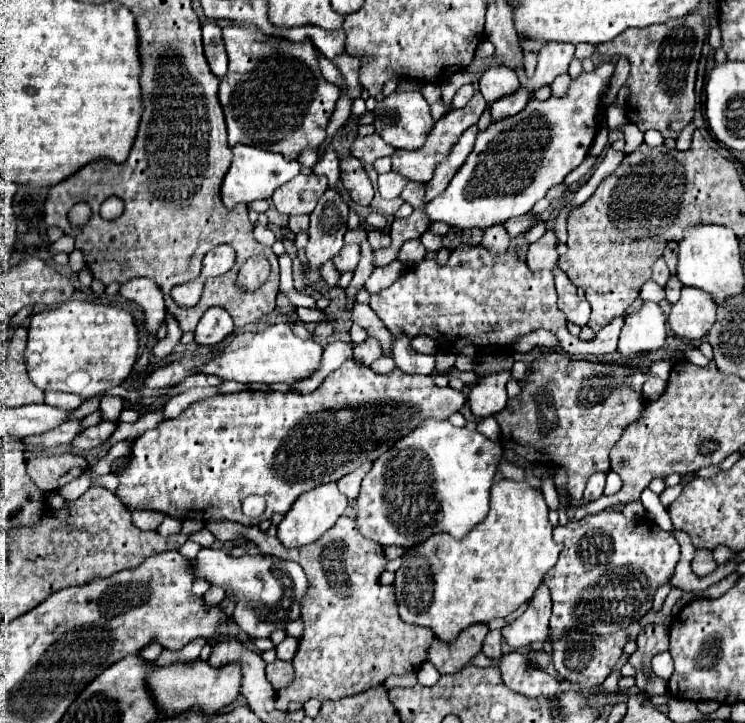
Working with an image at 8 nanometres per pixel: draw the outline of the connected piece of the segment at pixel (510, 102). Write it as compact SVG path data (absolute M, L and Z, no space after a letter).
M524 87L518 89L516 93L512 93L512 97L502 97L500 101L492 103L492 107L490 107L492 121L500 121L500 119L520 113L526 107L526 103L528 103L528 91Z

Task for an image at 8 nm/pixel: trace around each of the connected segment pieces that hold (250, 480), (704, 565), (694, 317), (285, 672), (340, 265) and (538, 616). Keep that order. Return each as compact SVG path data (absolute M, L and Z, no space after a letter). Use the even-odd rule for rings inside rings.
M350 359L346 361L338 371L332 371L324 383L310 395L300 395L300 393L292 393L292 391L286 391L286 393L274 393L274 391L268 391L268 393L262 393L262 391L242 391L242 393L234 393L234 395L214 395L210 399L202 399L194 405L190 405L188 409L184 409L178 417L174 419L166 419L162 421L156 429L150 429L146 431L144 435L140 435L134 445L132 445L132 457L130 457L130 463L128 467L118 473L118 479L120 479L120 487L118 487L118 497L120 501L124 501L124 505L128 505L128 509L150 509L150 511L160 511L164 515L170 515L174 519L180 519L180 521L186 521L186 519L202 519L202 521L236 521L236 523L242 523L242 525L258 525L266 519L272 519L274 513L288 513L292 503L306 491L314 489L314 487L320 487L324 483L332 483L332 481L338 481L340 477L344 477L346 473L350 473L352 469L360 467L362 463L366 461L376 461L376 457L380 457L384 451L388 451L396 441L400 441L402 437L406 437L408 433L412 433L416 427L422 425L422 421L434 417L434 419L448 419L452 413L460 411L466 403L466 395L462 391L456 391L452 387L436 387L434 385L434 379L430 375L406 375L402 373L400 369L394 369L392 373L388 375L378 375L374 373L370 367L364 367L362 363ZM248 495L262 495L266 499L266 511L262 517L258 519L250 519L242 513L242 499L248 497Z
M696 549L696 555L692 559L692 571L698 575L698 577L704 577L708 573L712 573L718 565L714 563L712 559L712 553L708 549Z
M684 287L682 297L676 305L672 305L672 311L668 315L670 329L684 339L696 341L706 337L710 327L716 323L716 305L708 293Z
M276 659L274 663L270 663L266 667L266 677L268 681L272 683L272 687L276 689L282 689L284 685L290 685L292 683L292 677L294 677L294 669L288 661L280 661Z
M344 245L344 249L334 257L334 265L340 273L354 271L360 261L360 247L358 245Z
M540 585L536 589L534 599L528 605L528 609L516 621L512 621L510 625L506 625L502 629L504 641L512 649L520 649L530 643L536 643L536 641L546 641L548 639L550 607L552 607L552 603L550 603L548 591L544 589L544 585Z

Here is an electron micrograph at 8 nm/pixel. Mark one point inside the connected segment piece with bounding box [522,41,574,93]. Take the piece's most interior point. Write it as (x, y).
(553, 60)

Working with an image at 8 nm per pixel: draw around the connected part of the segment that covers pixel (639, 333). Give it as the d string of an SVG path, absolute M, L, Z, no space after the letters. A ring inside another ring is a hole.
M644 303L644 307L626 317L618 339L618 353L624 361L638 359L646 353L654 353L664 347L666 317L656 303Z

